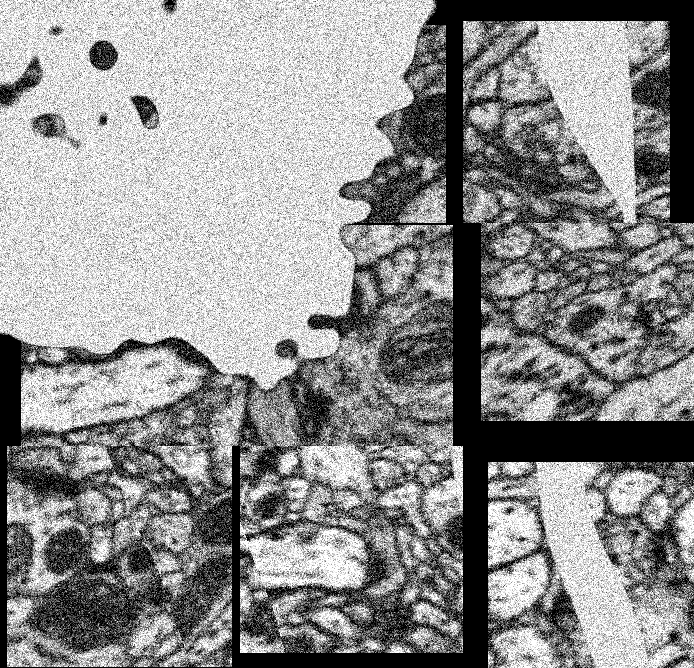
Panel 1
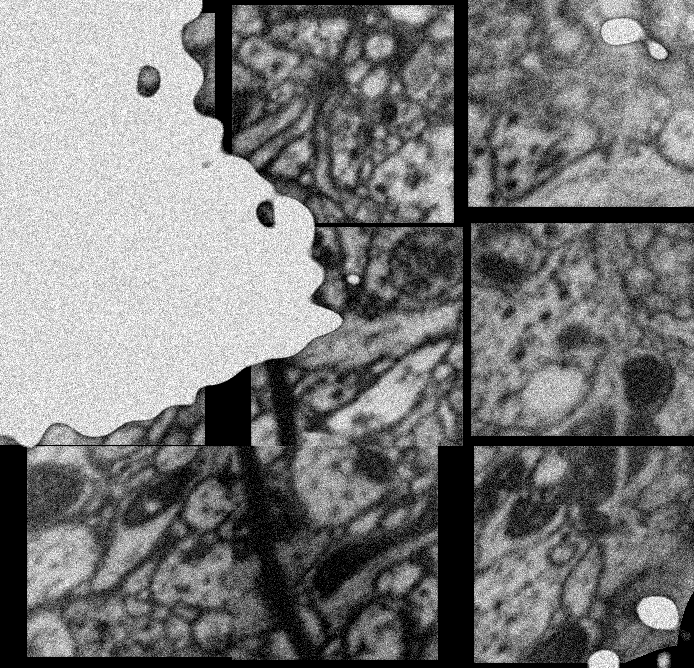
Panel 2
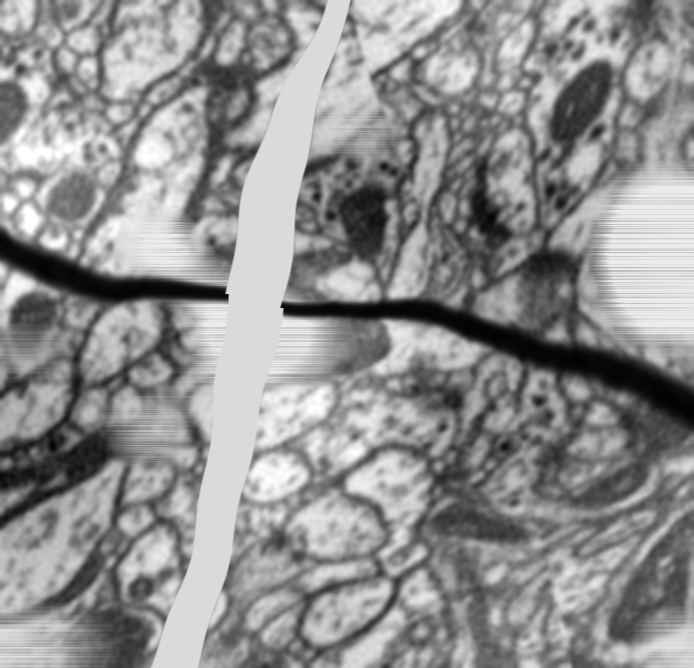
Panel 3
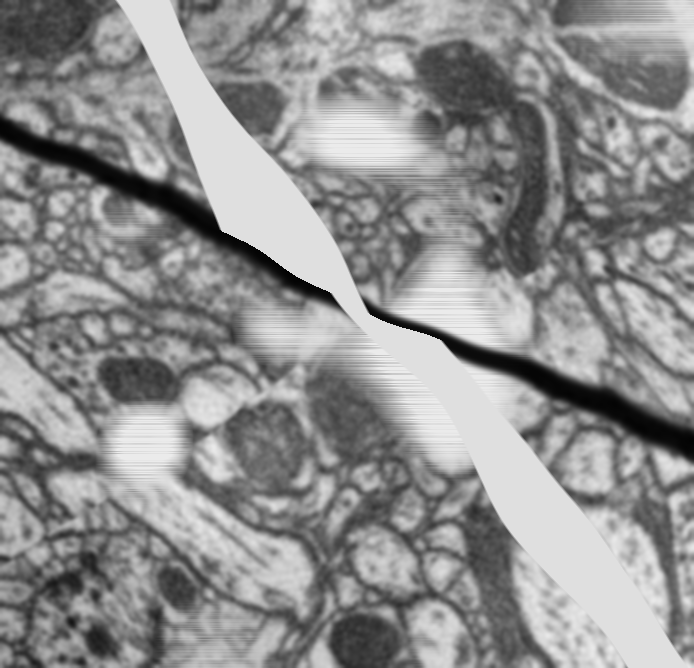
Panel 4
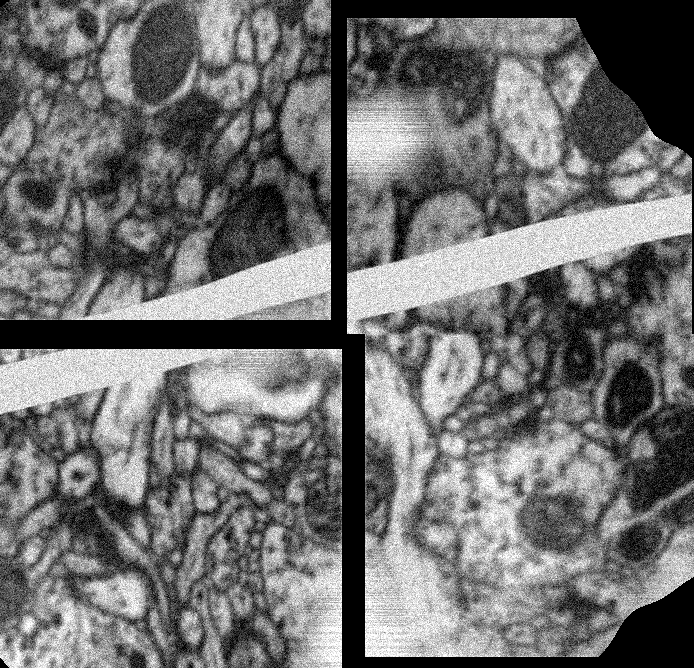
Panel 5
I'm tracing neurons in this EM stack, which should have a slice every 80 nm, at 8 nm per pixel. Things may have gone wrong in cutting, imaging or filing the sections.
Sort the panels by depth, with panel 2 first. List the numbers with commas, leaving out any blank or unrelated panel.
2, 5, 1, 4, 3

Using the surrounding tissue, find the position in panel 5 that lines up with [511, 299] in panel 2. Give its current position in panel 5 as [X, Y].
[462, 510]

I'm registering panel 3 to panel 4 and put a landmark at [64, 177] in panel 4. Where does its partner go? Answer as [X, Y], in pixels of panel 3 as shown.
[538, 96]

